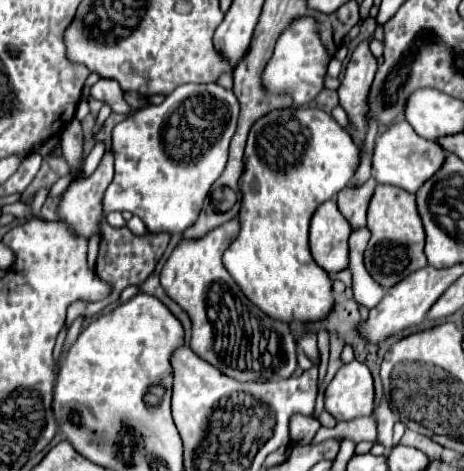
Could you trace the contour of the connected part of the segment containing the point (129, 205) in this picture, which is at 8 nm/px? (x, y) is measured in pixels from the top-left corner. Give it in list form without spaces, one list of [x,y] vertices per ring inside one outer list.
[[[183,84],[171,92],[161,106],[147,104],[113,128],[111,150],[115,156],[115,178],[103,196],[103,212],[131,212],[143,220],[149,232],[181,234],[191,226],[203,206],[211,184],[227,164],[229,142],[237,128],[239,102],[231,90],[219,84]]]

